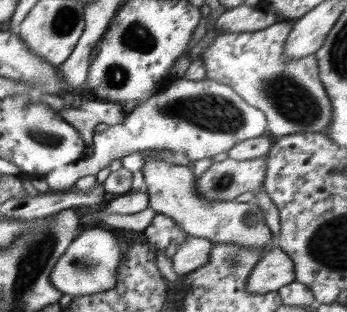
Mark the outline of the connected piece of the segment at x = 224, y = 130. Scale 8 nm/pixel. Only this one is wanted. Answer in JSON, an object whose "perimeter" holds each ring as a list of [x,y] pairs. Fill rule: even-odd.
{"perimeter":[[[178,78],[172,80],[156,96],[142,102],[122,119],[121,123],[110,125],[103,132],[93,132],[93,154],[88,158],[80,158],[78,161],[67,164],[64,167],[50,169],[43,179],[48,183],[49,192],[64,192],[73,189],[74,184],[84,176],[96,175],[100,169],[110,165],[112,160],[122,159],[129,154],[139,150],[168,149],[178,157],[188,156],[195,162],[204,157],[213,158],[220,152],[228,152],[236,143],[256,138],[267,134],[268,121],[266,115],[248,104],[237,92],[234,92],[228,85],[216,82],[212,79],[188,80]]]}

